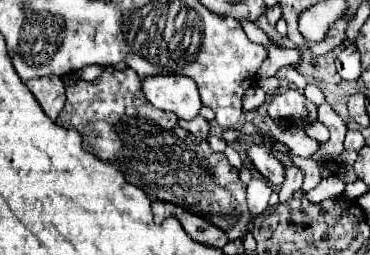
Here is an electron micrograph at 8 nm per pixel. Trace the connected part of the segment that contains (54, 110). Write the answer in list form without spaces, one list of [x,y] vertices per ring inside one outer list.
[[[40,77],[34,81],[28,81],[26,87],[32,91],[36,101],[40,103],[42,111],[56,121],[58,113],[64,107],[64,83],[60,77]]]

